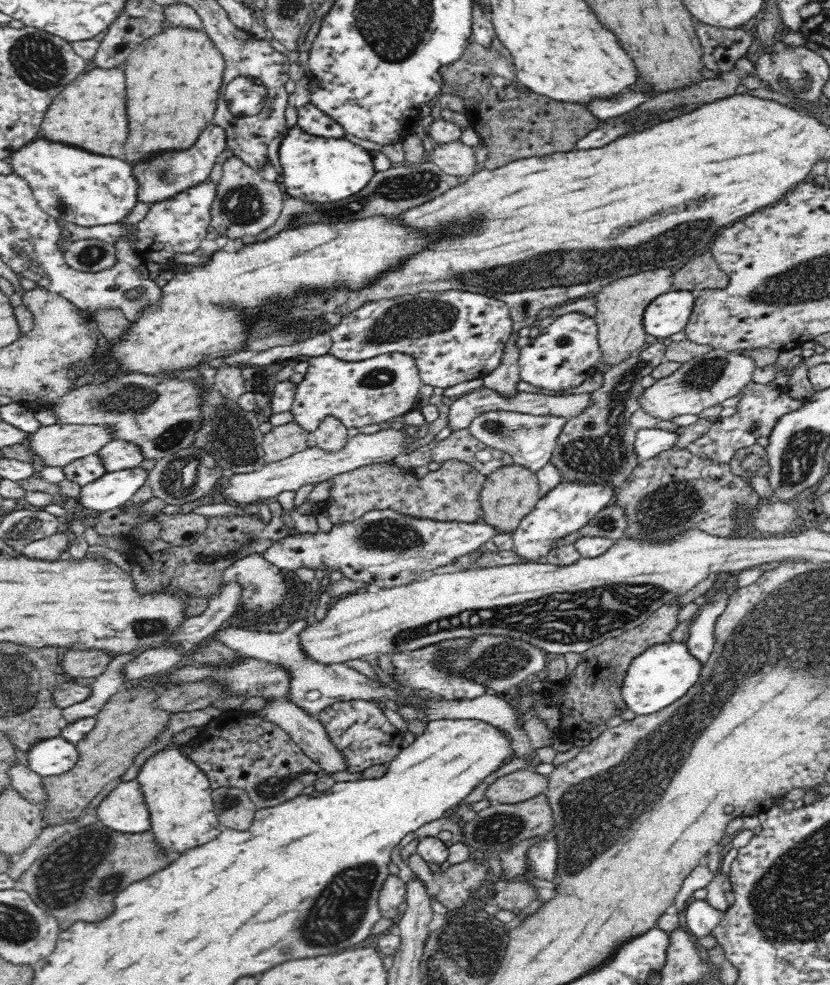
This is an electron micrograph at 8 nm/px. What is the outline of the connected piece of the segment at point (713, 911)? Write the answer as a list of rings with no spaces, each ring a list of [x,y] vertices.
[[[695,899],[685,910],[686,926],[697,940],[712,934],[713,930],[721,924],[725,915],[724,910],[714,908],[704,899]]]

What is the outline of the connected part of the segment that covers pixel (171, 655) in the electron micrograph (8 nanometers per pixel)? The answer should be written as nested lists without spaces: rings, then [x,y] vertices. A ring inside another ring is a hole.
[[[154,648],[154,650],[146,650],[140,656],[136,656],[132,662],[128,662],[126,666],[122,666],[122,677],[124,680],[138,680],[138,678],[146,678],[150,674],[156,676],[164,674],[180,662],[182,658],[182,648]]]

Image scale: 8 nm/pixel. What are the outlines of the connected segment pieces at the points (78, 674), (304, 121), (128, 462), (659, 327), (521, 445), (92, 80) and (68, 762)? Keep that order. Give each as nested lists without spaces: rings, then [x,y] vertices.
[[[70,650],[59,660],[59,669],[71,679],[99,677],[108,666],[112,656],[104,656],[104,652],[80,652]]]
[[[310,102],[299,108],[296,126],[304,134],[314,135],[316,138],[345,138],[344,129]]]
[[[112,439],[97,454],[101,456],[107,472],[116,472],[124,468],[139,466],[142,460],[146,459],[141,444],[129,440]]]
[[[672,290],[658,296],[644,311],[645,332],[668,342],[672,334],[685,331],[695,301],[696,293],[692,291]]]
[[[490,411],[477,416],[469,426],[472,436],[475,436],[486,446],[501,450],[512,457],[518,464],[538,472],[551,456],[558,442],[558,437],[568,420],[567,416],[553,414],[524,414],[522,412]]]
[[[97,67],[89,73],[78,75],[50,103],[40,124],[39,137],[48,142],[78,146],[94,152],[94,155],[122,156],[128,128],[124,128],[124,74],[120,70]]]
[[[62,736],[36,744],[27,755],[29,770],[42,778],[62,776],[74,770],[80,762],[78,746]]]

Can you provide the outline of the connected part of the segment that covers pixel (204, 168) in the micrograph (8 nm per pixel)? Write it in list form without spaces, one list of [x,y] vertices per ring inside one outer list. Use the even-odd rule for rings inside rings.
[[[221,126],[206,128],[200,138],[187,151],[168,151],[132,167],[139,184],[139,200],[144,203],[157,203],[171,199],[179,192],[186,191],[203,183],[216,162],[216,158],[227,148],[227,133]]]

